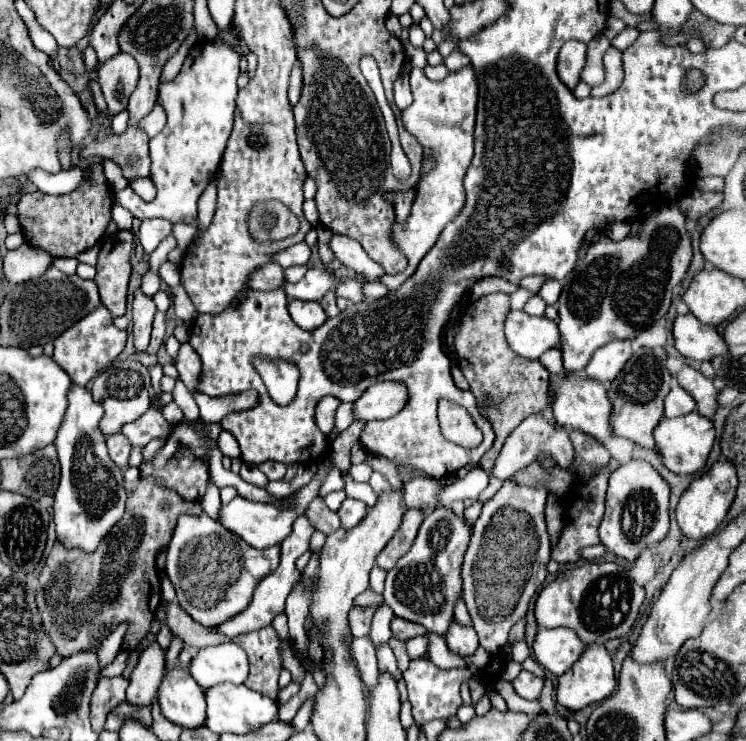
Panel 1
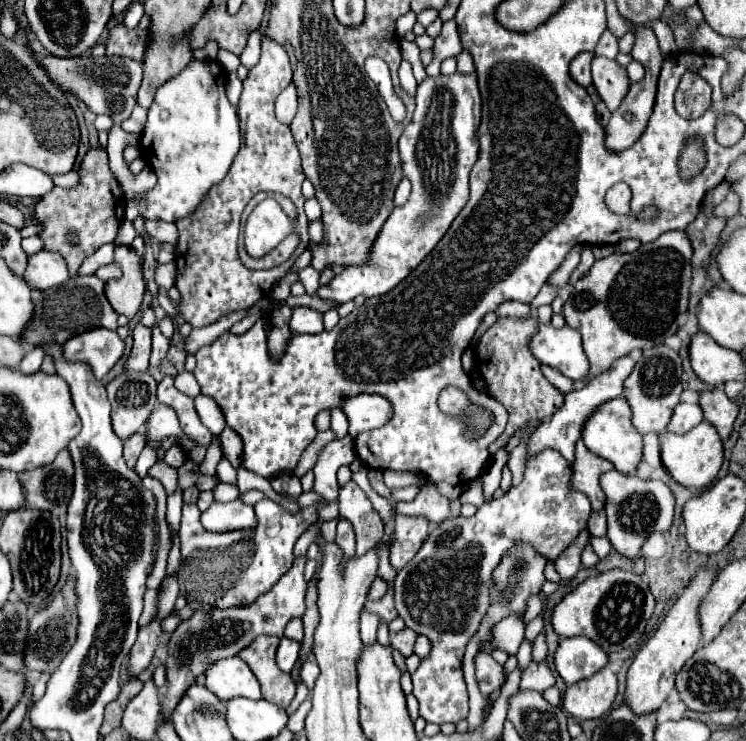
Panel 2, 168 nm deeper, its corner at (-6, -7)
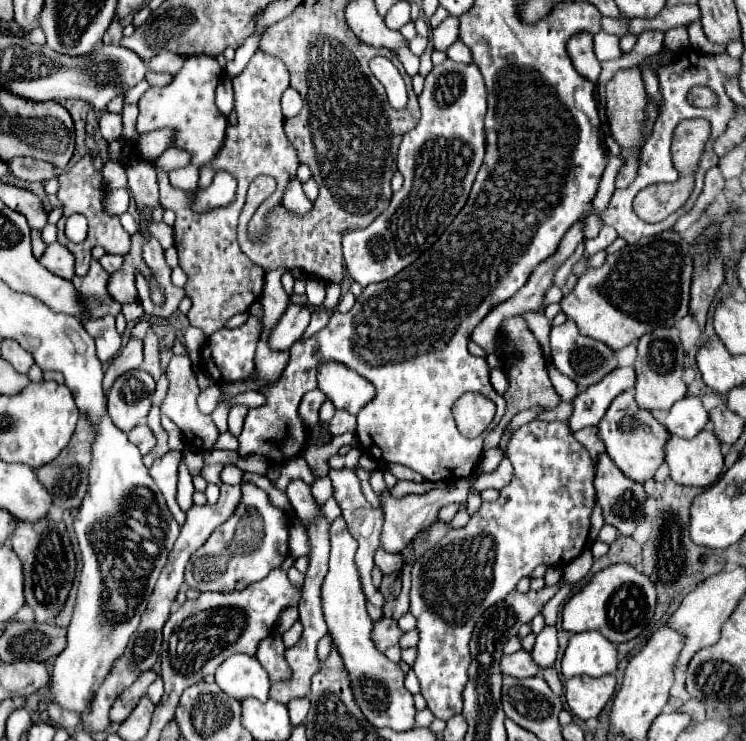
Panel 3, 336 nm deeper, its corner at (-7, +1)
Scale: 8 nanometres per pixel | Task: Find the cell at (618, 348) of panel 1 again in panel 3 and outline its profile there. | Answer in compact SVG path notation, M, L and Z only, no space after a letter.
M618 367L612 371L612 375L604 377L600 383L594 383L592 387L586 387L582 393L576 395L572 401L572 415L568 419L570 431L578 431L584 427L594 427L600 423L602 415L610 407L612 399L620 395L626 389L634 387L634 369L632 367Z

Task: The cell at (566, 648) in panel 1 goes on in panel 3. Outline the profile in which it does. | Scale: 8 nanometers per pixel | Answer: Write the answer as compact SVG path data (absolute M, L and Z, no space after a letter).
M600 631L574 633L562 657L562 675L566 679L576 675L602 677L616 671L616 657L616 645L600 635Z

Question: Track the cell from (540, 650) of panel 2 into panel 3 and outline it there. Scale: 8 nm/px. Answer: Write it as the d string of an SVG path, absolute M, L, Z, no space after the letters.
M566 585L566 587L562 587L546 605L544 605L544 611L542 611L542 615L544 615L544 623L546 623L546 627L550 627L550 625L554 625L556 623L556 619L558 619L558 609L560 609L560 605L562 605L562 601L572 593L572 589L574 589L574 585Z

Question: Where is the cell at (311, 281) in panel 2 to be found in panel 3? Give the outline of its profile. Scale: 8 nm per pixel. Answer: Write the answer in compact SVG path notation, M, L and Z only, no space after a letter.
M308 277L306 279L306 283L308 283L308 287L306 287L306 297L308 297L308 301L312 303L312 305L322 305L322 301L324 301L324 289L326 289L326 283L324 281L318 281L318 279L314 279L314 277Z

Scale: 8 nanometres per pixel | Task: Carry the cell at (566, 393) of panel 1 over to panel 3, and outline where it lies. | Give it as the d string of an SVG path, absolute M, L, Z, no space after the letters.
M624 391L612 401L604 419L598 423L598 435L606 445L606 453L618 465L618 469L638 483L644 483L656 473L658 465L664 461L664 445L670 439L666 427L660 425L650 411L644 411L636 405L632 391Z

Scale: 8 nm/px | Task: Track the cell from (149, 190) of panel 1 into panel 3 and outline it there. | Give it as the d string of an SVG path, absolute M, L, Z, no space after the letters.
M160 129L154 133L146 133L138 139L136 143L136 151L140 151L140 157L146 161L156 161L158 155L162 155L166 151L166 147L170 147L170 129Z

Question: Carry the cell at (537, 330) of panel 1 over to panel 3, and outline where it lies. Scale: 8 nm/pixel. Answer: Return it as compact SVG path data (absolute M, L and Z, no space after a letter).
M572 319L562 323L560 327L552 327L552 331L550 331L550 357L552 357L554 367L560 373L564 373L566 377L570 377L572 381L576 381L580 389L598 383L604 375L608 375L612 369L616 369L614 351L610 351L604 343L600 343L596 339L588 339L588 337L580 335L580 331L578 331L576 323L572 323Z

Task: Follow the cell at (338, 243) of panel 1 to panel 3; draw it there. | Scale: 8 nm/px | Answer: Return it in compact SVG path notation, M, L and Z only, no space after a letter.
M298 179L290 181L290 185L284 193L284 207L296 217L304 217L312 209L312 203L310 203L310 199L306 199L306 195L302 191L302 183Z

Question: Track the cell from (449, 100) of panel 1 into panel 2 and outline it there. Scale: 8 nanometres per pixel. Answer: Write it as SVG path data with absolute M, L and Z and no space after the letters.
M475 73L425 77L425 81L417 87L413 119L399 137L401 169L413 185L409 201L391 211L363 265L349 265L335 275L329 285L319 287L317 295L321 299L345 303L357 295L385 295L435 249L469 199L469 173L479 151L479 121L481 95Z

